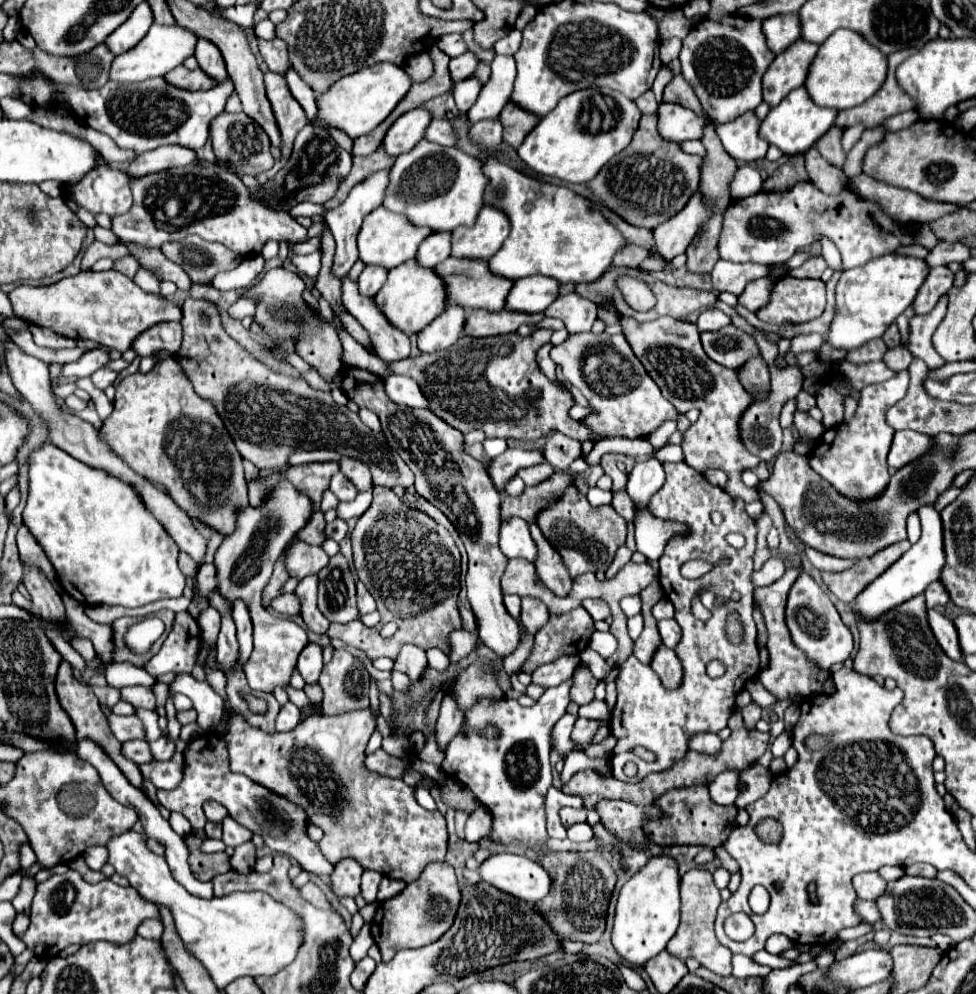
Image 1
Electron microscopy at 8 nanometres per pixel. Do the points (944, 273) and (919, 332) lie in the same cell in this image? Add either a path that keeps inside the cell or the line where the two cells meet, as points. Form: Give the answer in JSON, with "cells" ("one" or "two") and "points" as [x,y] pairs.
{"cells":"two","points":[[915,315],[929,314],[934,309],[934,306],[936,306],[936,304],[938,303],[938,300],[943,295],[946,295],[948,293]]}

